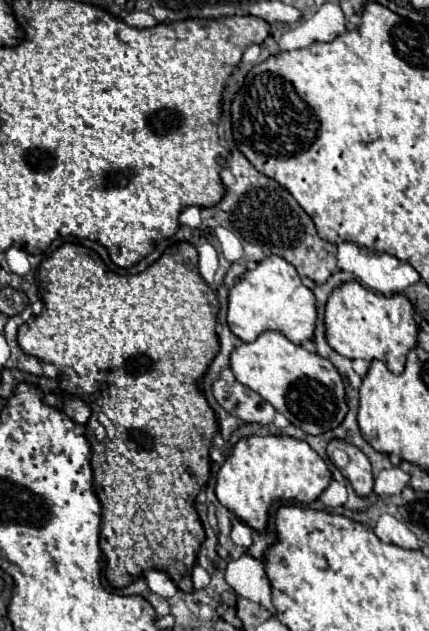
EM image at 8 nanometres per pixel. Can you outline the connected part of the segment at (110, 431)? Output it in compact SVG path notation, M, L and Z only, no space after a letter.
M175 242L169 246L157 262L153 262L147 270L133 274L133 276L123 276L111 272L103 260L97 256L97 252L79 246L79 244L63 244L59 246L45 262L39 266L39 288L43 292L43 312L39 316L33 316L29 322L21 324L17 330L17 342L25 354L31 354L43 362L51 362L59 370L59 388L81 396L93 410L93 418L105 426L105 438L97 440L95 430L87 430L87 438L91 444L91 468L93 468L93 484L97 488L97 496L103 504L103 520L101 520L101 536L99 536L99 546L101 552L107 560L105 566L105 578L113 588L123 588L135 578L139 578L147 570L161 570L169 574L169 578L177 584L179 590L183 592L193 592L191 584L191 570L195 566L197 550L205 538L203 526L199 522L199 516L193 508L193 500L199 494L199 490L207 484L209 478L209 448L211 448L211 438L217 432L217 420L215 412L209 408L205 394L201 392L199 384L205 374L205 366L213 360L213 354L217 354L217 334L215 334L215 322L217 322L217 312L219 312L219 302L215 296L215 290L209 288L203 278L199 276L197 270L197 250L189 242Z

